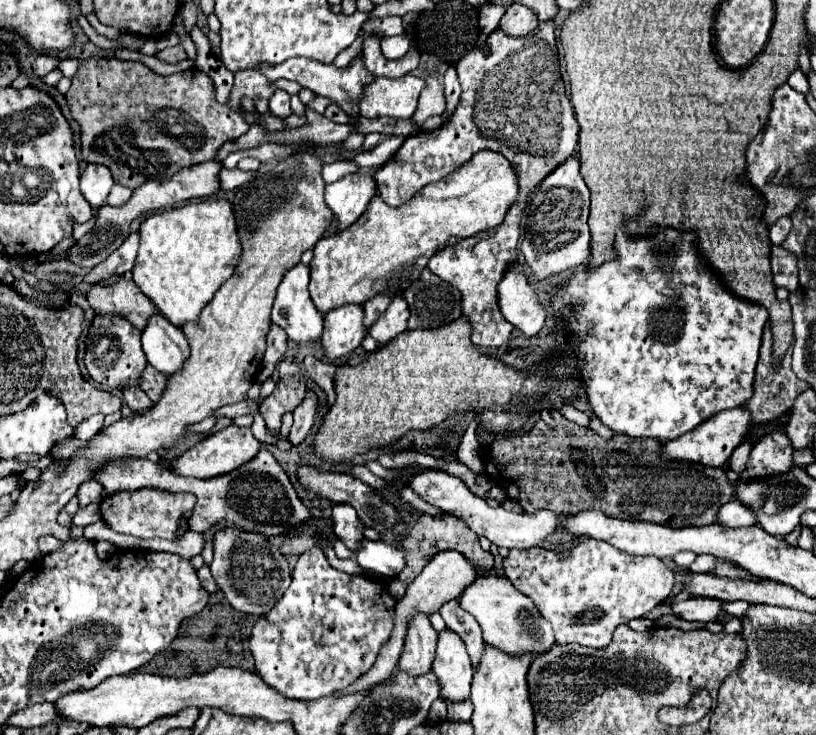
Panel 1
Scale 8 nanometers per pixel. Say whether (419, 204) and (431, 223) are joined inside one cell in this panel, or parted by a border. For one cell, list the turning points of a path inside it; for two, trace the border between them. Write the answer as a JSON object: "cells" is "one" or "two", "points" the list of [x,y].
{"cells":"one","points":[[431,212]]}

